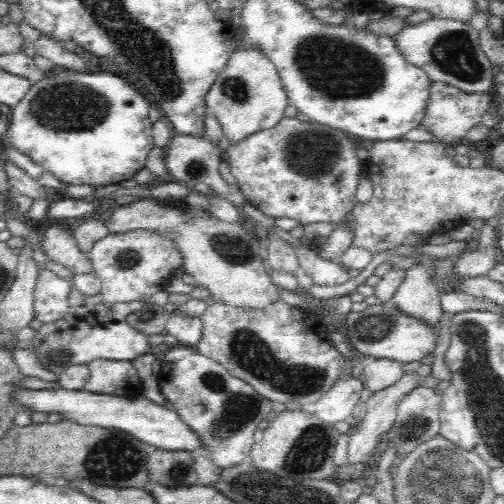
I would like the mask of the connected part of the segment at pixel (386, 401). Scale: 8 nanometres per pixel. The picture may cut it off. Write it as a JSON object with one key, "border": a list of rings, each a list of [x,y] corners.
{"border":[[[423,369],[419,373],[417,375],[414,375],[414,373],[404,373],[392,386],[370,396],[369,400],[365,403],[366,414],[364,419],[359,423],[360,427],[354,434],[349,435],[347,465],[367,464],[370,461],[370,458],[372,458],[377,449],[376,447],[383,440],[384,434],[387,434],[395,424],[398,404],[408,393],[421,386],[424,378],[426,378],[426,374],[429,374],[429,370]]]}

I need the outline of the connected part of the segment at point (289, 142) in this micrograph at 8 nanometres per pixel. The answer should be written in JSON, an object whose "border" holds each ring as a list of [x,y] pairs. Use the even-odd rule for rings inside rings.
{"border":[[[284,117],[279,120],[279,123],[272,128],[255,132],[253,135],[247,136],[242,140],[235,143],[230,143],[228,146],[225,159],[230,166],[232,176],[236,178],[236,184],[248,203],[254,208],[258,208],[260,212],[272,218],[294,218],[300,224],[314,224],[317,222],[338,223],[347,218],[348,214],[352,212],[352,208],[358,204],[356,195],[358,194],[358,184],[360,184],[360,177],[364,173],[362,160],[358,159],[358,144],[354,137],[348,136],[347,132],[340,132],[338,129],[328,127],[326,125],[318,124],[315,122],[303,122],[296,117]]]}

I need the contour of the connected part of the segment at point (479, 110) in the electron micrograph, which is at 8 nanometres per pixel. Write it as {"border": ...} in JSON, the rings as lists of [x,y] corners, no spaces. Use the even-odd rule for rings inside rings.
{"border":[[[432,81],[429,88],[427,107],[420,124],[426,128],[426,132],[432,134],[434,140],[448,146],[453,146],[459,142],[464,142],[468,131],[481,123],[480,121],[484,113],[493,110],[492,100],[494,100],[493,93],[469,93],[451,84]]]}

